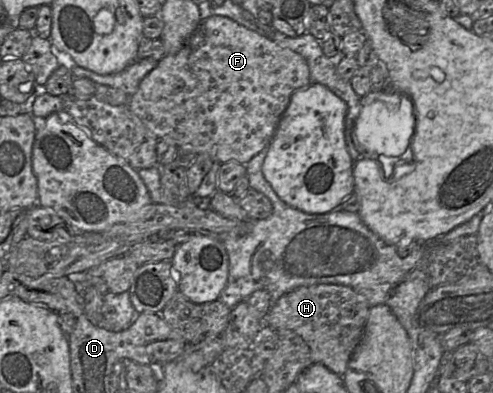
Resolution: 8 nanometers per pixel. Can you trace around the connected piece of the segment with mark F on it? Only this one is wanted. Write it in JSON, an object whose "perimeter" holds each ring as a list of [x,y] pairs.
{"perimeter":[[[211,16],[200,22],[197,29],[177,53],[164,56],[158,65],[143,78],[137,92],[130,96],[127,106],[158,140],[172,138],[177,147],[191,149],[196,154],[207,154],[220,164],[238,162],[246,165],[254,155],[268,146],[277,123],[288,105],[291,94],[296,89],[306,87],[310,83],[307,62],[300,54],[288,48],[280,47],[271,39],[238,24],[228,17]]]}

